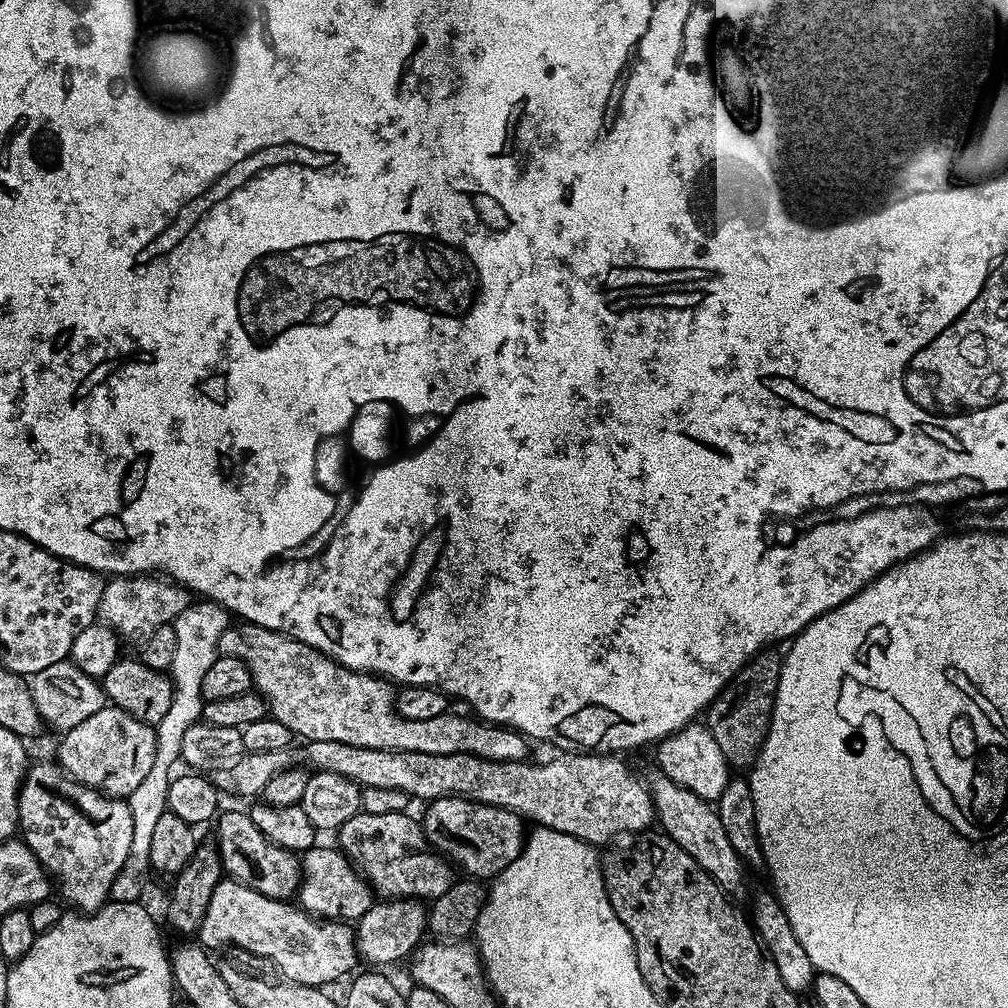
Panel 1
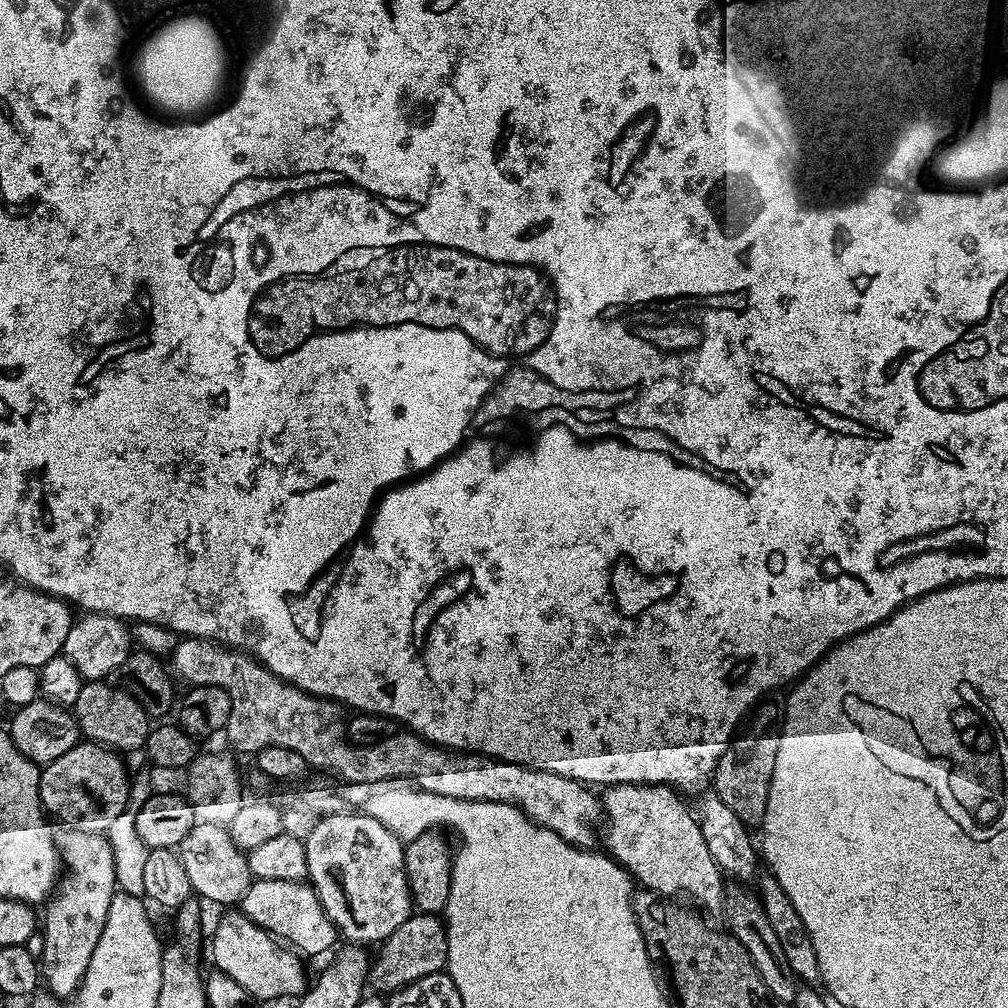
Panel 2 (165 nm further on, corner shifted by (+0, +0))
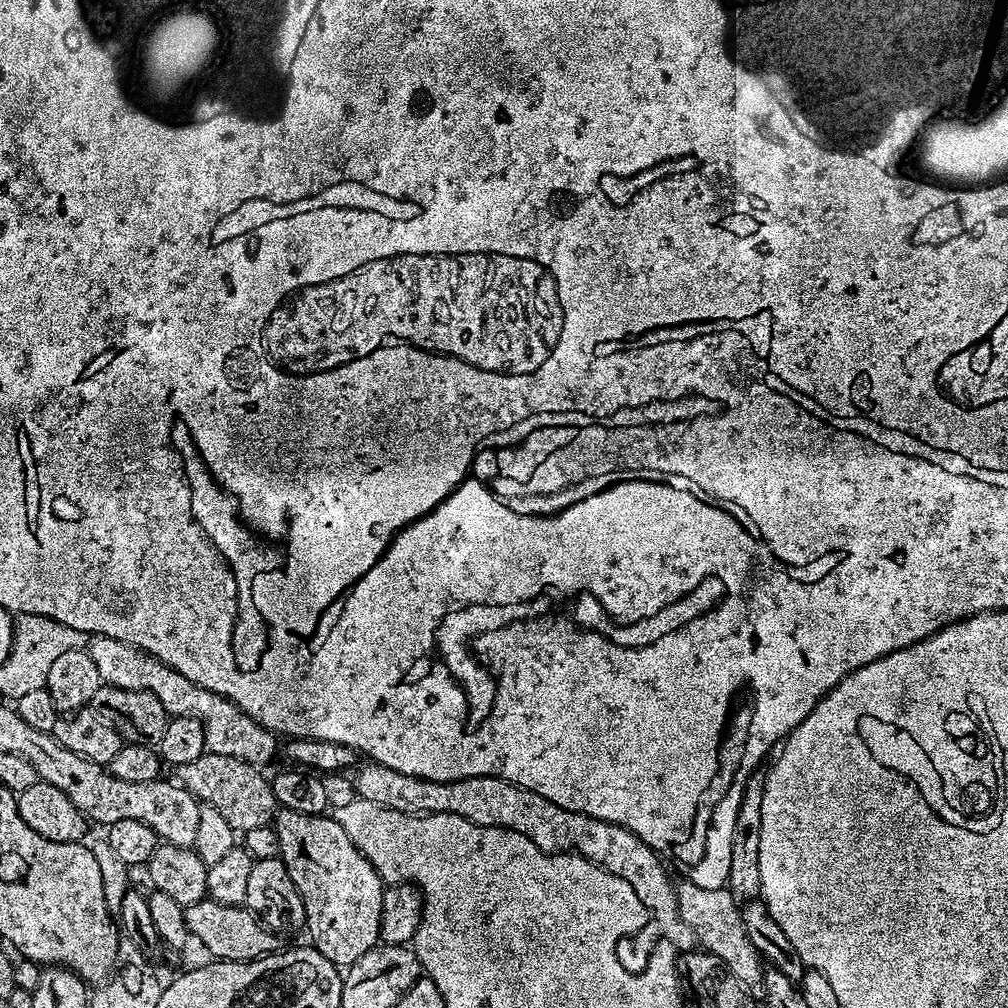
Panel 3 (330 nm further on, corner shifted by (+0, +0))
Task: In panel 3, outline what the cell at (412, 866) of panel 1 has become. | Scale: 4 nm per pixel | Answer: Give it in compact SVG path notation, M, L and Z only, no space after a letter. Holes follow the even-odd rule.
M287 810L277 811L274 827L280 842L280 859L283 860L297 894L304 903L306 932L312 935L311 947L320 951L331 964L347 966L353 964L381 943L380 923L382 922L382 894L385 883L376 868L359 852L346 830L338 826L331 815L311 816Z

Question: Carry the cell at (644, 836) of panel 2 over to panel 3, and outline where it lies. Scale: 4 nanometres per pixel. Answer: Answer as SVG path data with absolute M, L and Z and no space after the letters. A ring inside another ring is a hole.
M681 879L676 884L676 897L681 918L696 935L696 943L703 951L712 952L730 970L738 983L749 990L756 990L764 983L765 961L754 946L750 934L746 934L746 922L742 922L741 905L727 887L706 890L694 886L694 882Z

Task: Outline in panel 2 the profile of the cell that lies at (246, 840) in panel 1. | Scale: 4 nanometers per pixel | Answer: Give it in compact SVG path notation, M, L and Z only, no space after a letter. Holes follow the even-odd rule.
M197 822L190 834L182 838L178 851L182 866L190 878L192 891L201 901L228 904L224 906L239 905L254 877L244 849L232 841L227 827Z

